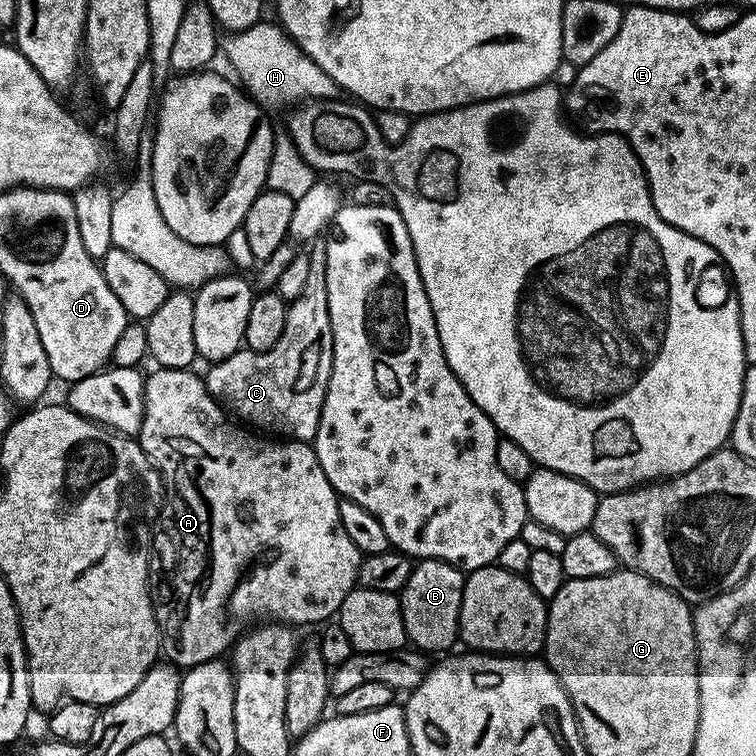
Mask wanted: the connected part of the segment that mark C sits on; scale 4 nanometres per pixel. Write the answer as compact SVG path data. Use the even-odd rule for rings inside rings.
M309 243L306 254L310 258L310 275L306 278L306 287L302 289L302 294L298 294L298 298L294 298L288 304L282 338L278 338L276 345L265 352L241 350L230 354L230 358L215 361L209 367L212 369L209 370L208 376L206 375L206 383L208 392L221 406L231 410L241 421L249 420L244 422L251 425L253 429L263 430L265 433L289 440L312 442L316 439L318 422L322 414L322 402L332 369L332 331L326 298L326 243Z

